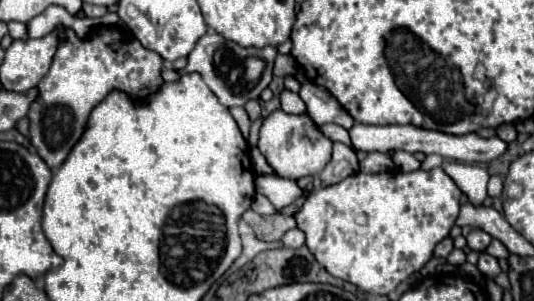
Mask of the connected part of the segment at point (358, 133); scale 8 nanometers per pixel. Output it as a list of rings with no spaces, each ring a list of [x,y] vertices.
[[[353,124],[349,130],[351,148],[361,152],[423,152],[423,154],[441,154],[443,158],[451,158],[457,162],[477,162],[477,164],[489,164],[491,160],[499,158],[507,150],[507,142],[503,142],[499,136],[493,138],[481,138],[479,134],[465,134],[465,136],[453,136],[437,130],[425,130],[415,126],[369,126],[369,124]]]

